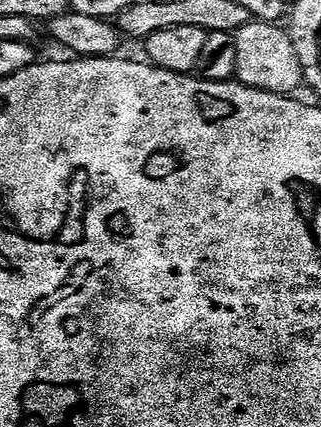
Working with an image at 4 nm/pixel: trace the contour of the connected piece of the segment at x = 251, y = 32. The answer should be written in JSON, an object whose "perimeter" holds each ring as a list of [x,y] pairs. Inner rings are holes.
{"perimeter":[[[250,20],[244,22],[233,34],[235,40],[235,78],[244,86],[256,90],[266,90],[272,94],[292,95],[293,90],[303,86],[301,66],[303,60],[299,52],[295,52],[293,37],[289,35],[284,25],[276,22],[259,22]]]}

